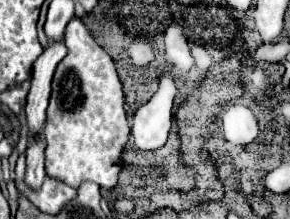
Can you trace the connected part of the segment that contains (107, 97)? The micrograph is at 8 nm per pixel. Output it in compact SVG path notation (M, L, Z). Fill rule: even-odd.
M81 20L69 22L65 46L67 56L59 62L53 76L53 92L45 122L47 176L73 188L79 188L85 180L91 180L101 188L113 188L123 166L121 154L129 140L123 84L111 56L95 42Z

